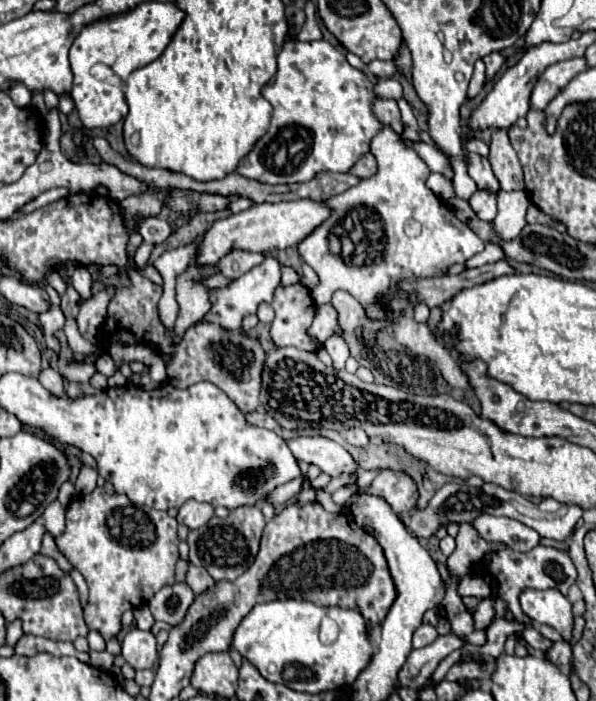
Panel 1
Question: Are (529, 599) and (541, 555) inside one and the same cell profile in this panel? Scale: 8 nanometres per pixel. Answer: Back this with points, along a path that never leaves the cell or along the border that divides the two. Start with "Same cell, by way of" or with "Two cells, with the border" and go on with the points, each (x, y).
Two cells, with the border (532, 621), (522, 612), (518, 598), (526, 588), (533, 588), (537, 591), (556, 589), (560, 591), (560, 594), (567, 597)

